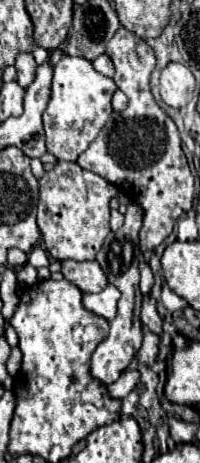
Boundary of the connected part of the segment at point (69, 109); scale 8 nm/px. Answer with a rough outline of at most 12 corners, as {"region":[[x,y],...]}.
{"region":[[92,61],[54,65],[46,149],[76,161],[112,113],[116,83]]}

